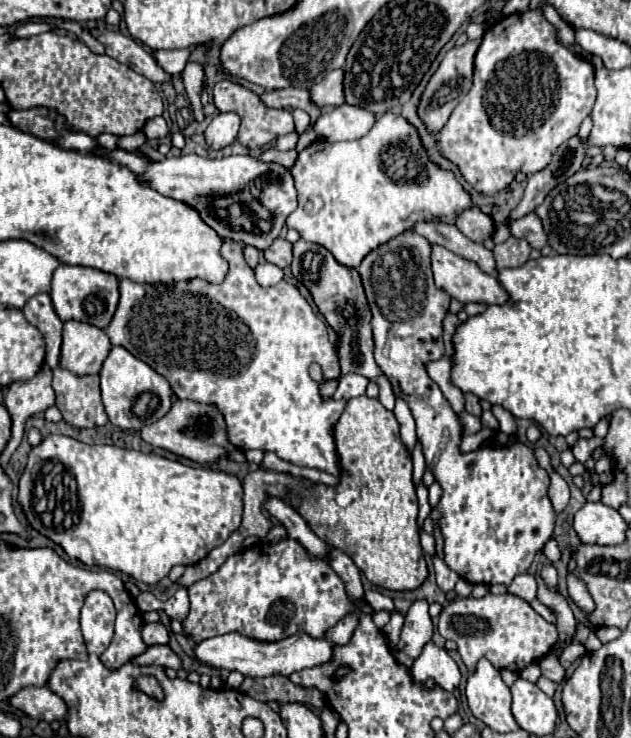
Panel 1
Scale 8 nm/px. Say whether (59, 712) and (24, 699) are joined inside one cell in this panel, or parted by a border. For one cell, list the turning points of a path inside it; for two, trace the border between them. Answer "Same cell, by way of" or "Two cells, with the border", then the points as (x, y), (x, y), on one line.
Same cell, by way of (58, 711), (48, 706), (37, 712)

